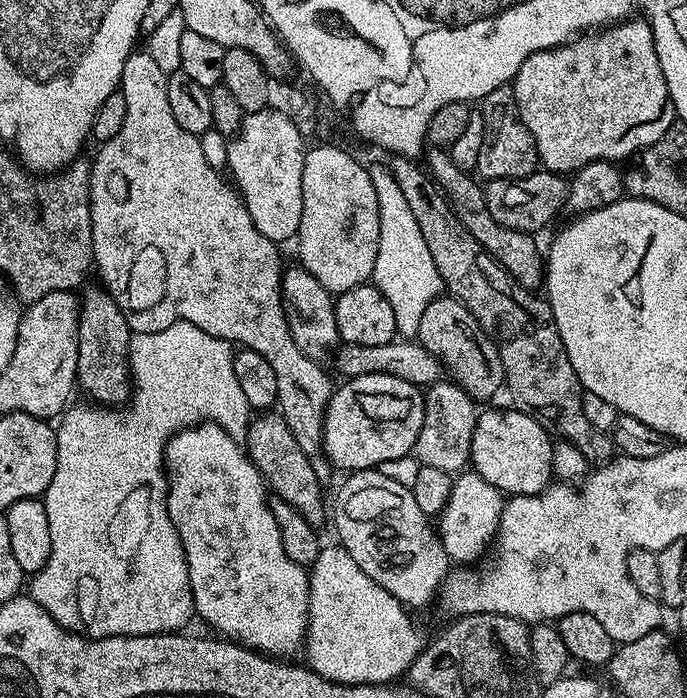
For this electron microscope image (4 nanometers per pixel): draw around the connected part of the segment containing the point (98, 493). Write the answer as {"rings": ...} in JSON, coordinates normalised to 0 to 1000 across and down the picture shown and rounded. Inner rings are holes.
{"rings":[[[261,458],[253,467],[242,467],[242,473],[230,473],[229,476],[199,476],[186,489],[186,526],[189,529],[189,577],[179,587],[170,587],[163,582],[141,582],[134,576],[121,576],[109,585],[109,582],[100,583],[98,589],[86,597],[84,606],[80,609],[82,616],[82,678],[79,685],[73,691],[73,696],[66,702],[63,708],[64,723],[67,725],[67,744],[73,746],[73,799],[67,805],[67,811],[61,818],[51,821],[45,827],[47,844],[44,844],[44,852],[48,860],[52,860],[66,874],[73,880],[73,885],[79,885],[79,891],[84,891],[100,905],[115,905],[119,911],[130,914],[150,914],[154,911],[227,911],[231,905],[249,905],[252,908],[261,907],[274,894],[274,887],[281,887],[282,872],[279,868],[279,840],[277,837],[277,822],[274,821],[274,811],[271,808],[271,794],[268,792],[268,784],[262,775],[262,765],[247,736],[245,735],[245,685],[242,681],[242,666],[239,663],[239,646],[245,638],[245,632],[256,623],[258,619],[265,617],[266,613],[279,613],[284,607],[316,607],[323,610],[323,616],[333,619],[336,625],[345,628],[360,626],[364,619],[364,603],[368,600],[370,589],[360,579],[360,570],[352,562],[352,554],[348,553],[346,542],[342,539],[342,519],[341,499],[333,489],[319,487],[311,484],[311,479],[300,479],[300,473],[294,473],[288,467],[282,467],[277,461],[269,458]]]}

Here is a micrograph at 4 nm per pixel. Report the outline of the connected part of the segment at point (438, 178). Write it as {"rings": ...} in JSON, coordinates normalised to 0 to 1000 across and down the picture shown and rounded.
{"rings":[[[629,209],[622,213],[620,225],[622,223],[622,245],[626,248],[629,256],[635,259],[640,274],[646,277],[646,285],[651,287],[652,297],[656,298],[658,305],[667,312],[667,318],[672,318],[672,324],[678,324],[678,330],[684,330],[684,335],[690,335],[693,345],[699,348],[760,411],[776,415],[785,414],[785,407],[787,411],[795,401],[795,367],[789,355],[785,355],[785,352],[774,345],[779,342],[767,332],[742,330],[737,324],[719,318],[719,312],[710,305],[700,259],[694,256],[689,248],[661,238],[656,216]]]}

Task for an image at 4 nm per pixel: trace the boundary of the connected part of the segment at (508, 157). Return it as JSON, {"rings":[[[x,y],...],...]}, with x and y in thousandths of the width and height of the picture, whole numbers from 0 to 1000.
{"rings":[[[738,120],[725,123],[725,129],[713,129],[703,143],[697,145],[696,159],[705,172],[705,208],[702,221],[696,221],[693,246],[706,259],[713,258],[753,258],[761,252],[782,245],[783,225],[777,198],[771,186],[757,173],[757,165],[751,162],[751,142],[744,125]]]}

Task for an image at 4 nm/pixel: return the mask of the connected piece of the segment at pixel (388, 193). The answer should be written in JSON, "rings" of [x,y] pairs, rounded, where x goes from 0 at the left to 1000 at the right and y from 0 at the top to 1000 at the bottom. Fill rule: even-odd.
{"rings":[[[540,236],[536,248],[544,261],[544,278],[550,278],[553,314],[550,370],[544,375],[540,405],[547,408],[562,433],[568,433],[578,477],[588,484],[606,484],[608,467],[614,467],[614,448],[648,417],[646,405],[638,393],[638,381],[632,381],[632,370],[626,370],[620,341],[614,341],[614,330],[608,330],[608,312],[603,312],[597,302],[585,266],[574,258],[569,239]]]}

